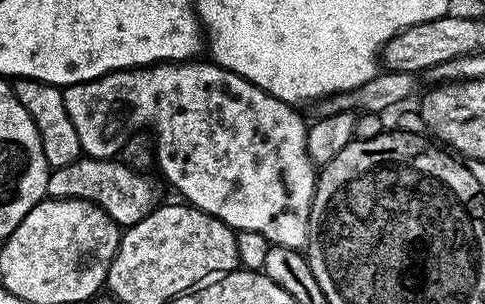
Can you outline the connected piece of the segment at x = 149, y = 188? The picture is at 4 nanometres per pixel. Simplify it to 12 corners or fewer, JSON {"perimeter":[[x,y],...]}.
{"perimeter":[[81,155],[49,171],[47,195],[90,202],[121,229],[157,207],[150,177]]}

